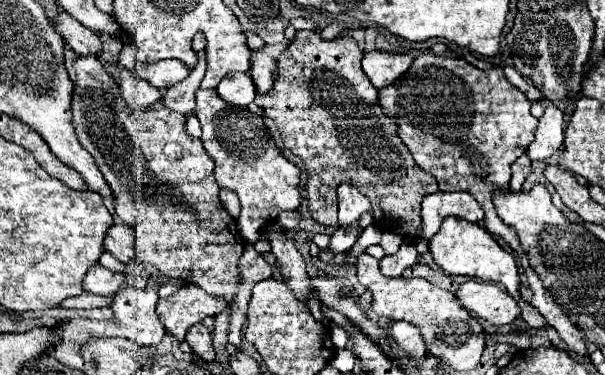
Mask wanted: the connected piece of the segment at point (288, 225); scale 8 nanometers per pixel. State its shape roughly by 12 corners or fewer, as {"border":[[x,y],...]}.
{"border":[[284,211],[278,221],[284,229],[294,229],[300,221],[298,211]]}

